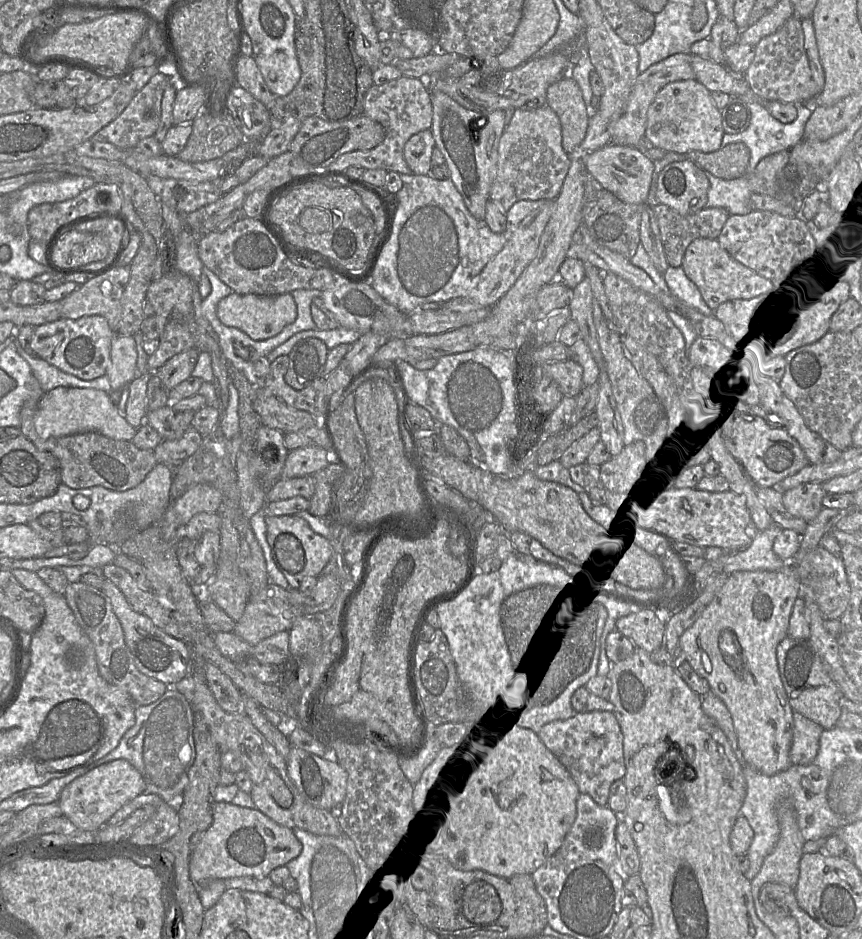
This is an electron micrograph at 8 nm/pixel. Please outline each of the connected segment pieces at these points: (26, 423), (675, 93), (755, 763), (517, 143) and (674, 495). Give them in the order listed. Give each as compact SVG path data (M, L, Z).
M28 399L20 411L20 430L39 450L51 452L61 464L62 484L72 489L103 486L124 492L137 487L156 466L154 450L141 450L132 441L108 438L97 432L85 432L64 437L43 439L38 436L34 418L39 400Z
M696 79L665 85L658 91L648 108L645 139L651 146L666 152L711 153L721 148L724 134L721 113L713 103L711 92Z
M787 564L777 571L737 571L679 639L680 654L697 674L707 680L711 691L726 705L732 717L742 761L766 776L791 766L789 752L793 737L794 711L780 677L777 646L788 636L793 605L801 597L801 582L795 568Z
M548 104L515 109L498 145L497 174L490 199L506 212L521 200L555 200L571 165L571 156L562 146L562 130L557 114Z
M666 488L654 494L635 494L631 513L640 529L671 543L681 542L702 548L717 547L728 553L746 549L758 531L742 497L729 490L709 492Z

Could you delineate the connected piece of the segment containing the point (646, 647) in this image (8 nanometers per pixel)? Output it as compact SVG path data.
M637 609L619 618L615 630L627 637L636 648L652 653L663 646L667 616L652 609Z

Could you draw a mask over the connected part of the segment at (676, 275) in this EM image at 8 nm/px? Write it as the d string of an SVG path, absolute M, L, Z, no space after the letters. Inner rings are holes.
M669 266L664 272L664 280L670 293L682 304L694 308L706 316L714 314L703 299L699 288L685 274L683 267Z

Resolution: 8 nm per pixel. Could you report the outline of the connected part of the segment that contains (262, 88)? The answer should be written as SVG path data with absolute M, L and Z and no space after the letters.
M242 54L237 64L239 86L262 102L269 110L277 98L268 88L253 56Z

